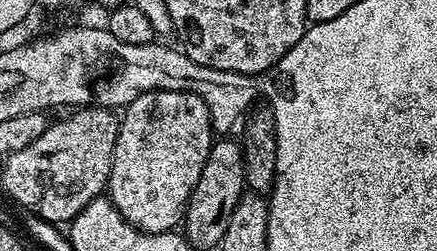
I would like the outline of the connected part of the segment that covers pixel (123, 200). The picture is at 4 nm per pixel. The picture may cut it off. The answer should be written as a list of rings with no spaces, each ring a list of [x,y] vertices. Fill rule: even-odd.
[[[149,92],[140,94],[140,98],[127,104],[120,121],[108,185],[108,199],[114,203],[116,210],[120,210],[122,217],[141,232],[175,231],[185,221],[192,190],[196,190],[196,182],[200,182],[204,162],[208,162],[210,145],[216,139],[215,129],[210,127],[208,106],[204,104],[204,98],[191,92]]]

